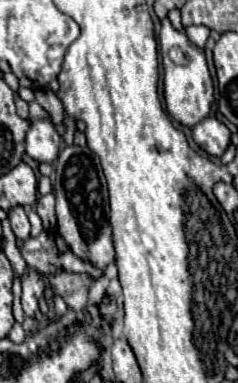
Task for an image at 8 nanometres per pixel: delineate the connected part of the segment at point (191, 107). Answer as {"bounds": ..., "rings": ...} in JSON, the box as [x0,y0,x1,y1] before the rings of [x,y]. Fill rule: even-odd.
{"bounds":[161,20,213,126],"rings":[[[163,20],[163,28],[161,28],[161,58],[163,58],[163,68],[165,68],[165,106],[167,112],[181,122],[183,126],[195,126],[197,122],[201,122],[203,118],[209,116],[211,112],[211,104],[213,104],[213,80],[211,80],[211,72],[209,72],[209,64],[205,58],[205,52],[201,48],[197,48],[195,44],[191,44],[191,40],[183,34],[177,32],[169,20]],[[171,48],[179,48],[185,56],[185,64],[179,66],[169,58],[169,50]]]}

